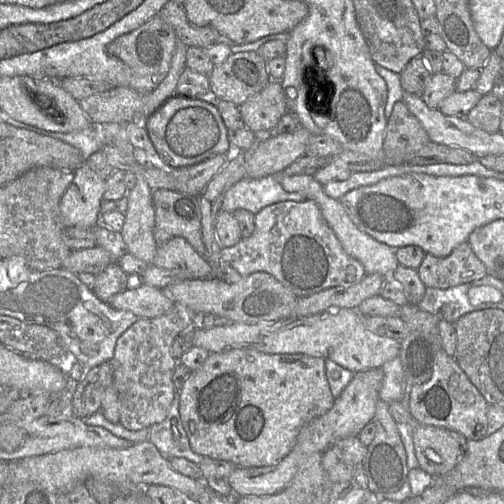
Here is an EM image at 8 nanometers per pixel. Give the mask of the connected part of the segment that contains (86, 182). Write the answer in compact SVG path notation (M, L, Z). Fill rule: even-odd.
M83 162L60 200L60 213L65 227L95 227L100 222L101 204L106 180Z

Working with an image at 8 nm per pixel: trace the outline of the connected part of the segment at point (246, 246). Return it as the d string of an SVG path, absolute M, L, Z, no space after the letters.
M309 199L279 202L263 208L255 215L255 227L250 237L242 238L234 246L222 248L218 279L238 281L255 272L272 275L297 297L309 296L331 287L353 285L367 274L363 265L345 252L317 203Z

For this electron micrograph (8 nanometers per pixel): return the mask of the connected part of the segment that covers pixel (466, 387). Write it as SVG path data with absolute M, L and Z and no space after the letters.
M438 349L431 378L409 390L409 411L422 425L443 427L457 431L468 440L480 440L487 436L489 403L470 381L454 357Z

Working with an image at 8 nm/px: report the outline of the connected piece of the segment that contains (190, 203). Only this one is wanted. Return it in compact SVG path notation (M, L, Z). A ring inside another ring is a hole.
M174 190L152 191L155 210L154 238L157 248L171 238L182 237L197 253L205 256L200 196Z

